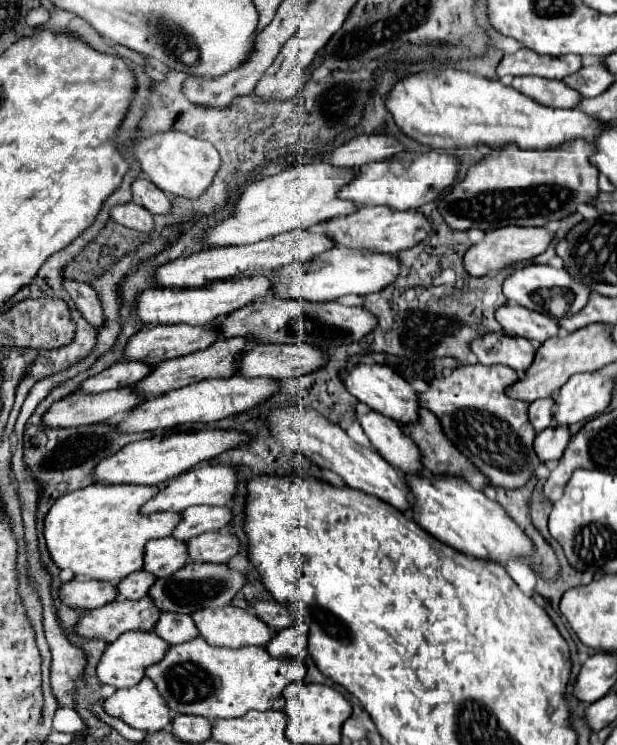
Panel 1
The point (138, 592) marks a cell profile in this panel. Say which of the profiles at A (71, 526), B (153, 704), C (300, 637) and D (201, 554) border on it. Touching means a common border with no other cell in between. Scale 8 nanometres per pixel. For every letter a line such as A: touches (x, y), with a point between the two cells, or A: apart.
A: touches (128, 575)
B: apart
C: apart
D: apart

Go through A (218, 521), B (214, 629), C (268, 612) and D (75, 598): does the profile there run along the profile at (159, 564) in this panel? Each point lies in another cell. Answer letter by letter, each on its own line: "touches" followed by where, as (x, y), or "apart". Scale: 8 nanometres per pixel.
A: touches (177, 538)
B: apart
C: apart
D: apart

